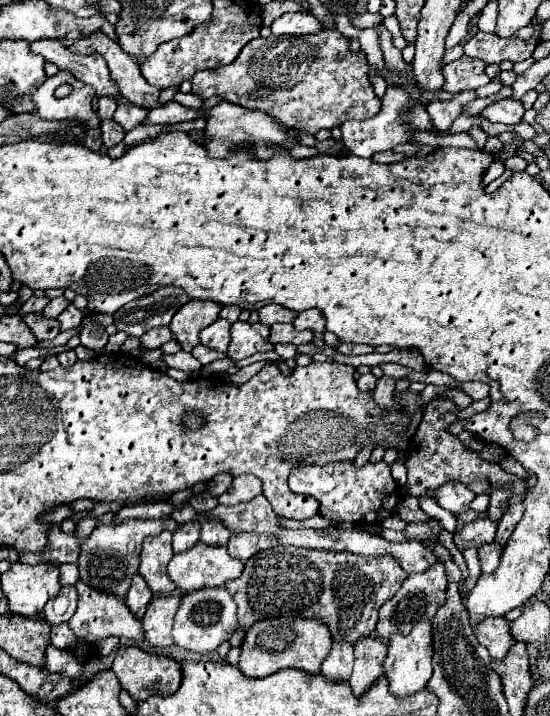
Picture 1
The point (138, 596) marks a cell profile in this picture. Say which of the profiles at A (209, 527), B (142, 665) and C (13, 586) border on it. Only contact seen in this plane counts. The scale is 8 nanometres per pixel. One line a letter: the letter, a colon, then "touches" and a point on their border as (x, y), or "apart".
A: apart
B: apart
C: apart

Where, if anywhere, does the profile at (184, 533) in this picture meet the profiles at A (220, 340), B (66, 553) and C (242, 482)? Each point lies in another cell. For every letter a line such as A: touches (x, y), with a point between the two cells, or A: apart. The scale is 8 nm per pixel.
A: apart
B: apart
C: apart

